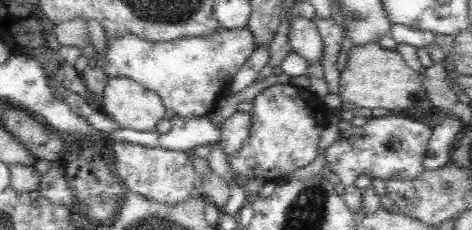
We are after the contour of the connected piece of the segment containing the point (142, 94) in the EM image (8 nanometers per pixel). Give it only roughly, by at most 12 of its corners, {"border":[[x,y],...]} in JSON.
{"border":[[111,77],[101,112],[121,128],[155,132],[166,109],[155,92]]}

